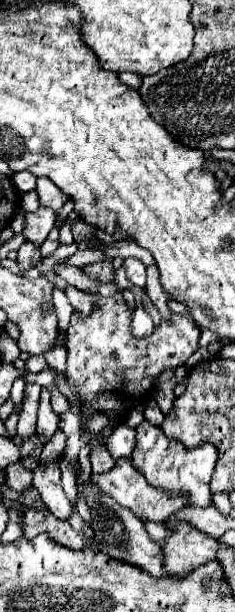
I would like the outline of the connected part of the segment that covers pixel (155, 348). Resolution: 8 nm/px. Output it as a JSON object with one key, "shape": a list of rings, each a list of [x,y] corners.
{"shape":[[[94,294],[94,298],[96,308],[90,316],[80,316],[74,312],[70,318],[66,336],[66,380],[78,402],[92,406],[108,416],[108,426],[98,434],[100,448],[106,448],[106,438],[120,422],[124,422],[128,410],[152,394],[156,378],[164,370],[182,366],[198,350],[200,328],[194,324],[194,320],[190,320],[190,316],[172,314],[172,318],[162,320],[150,336],[136,338],[132,336],[130,328],[134,308],[130,308],[120,294],[112,298]]]}

